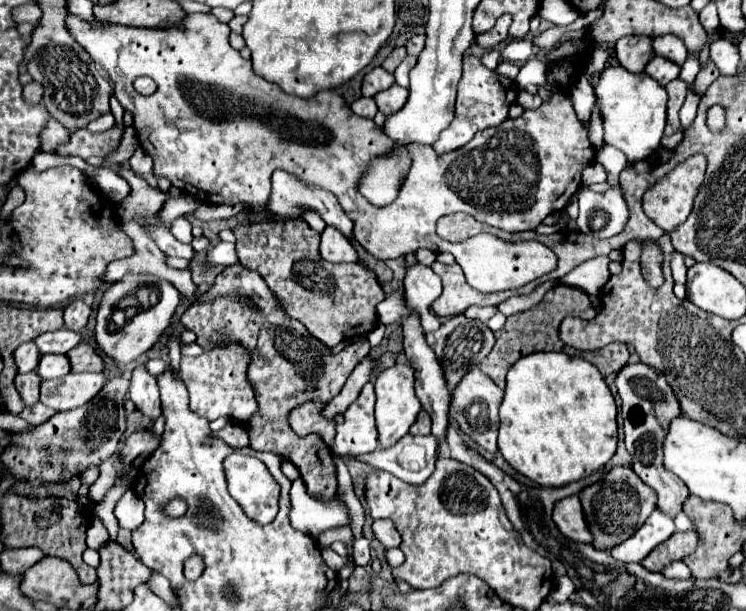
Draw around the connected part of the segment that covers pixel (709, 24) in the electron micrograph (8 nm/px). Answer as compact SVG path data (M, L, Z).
M709 2L701 14L699 14L699 20L703 24L703 28L709 32L709 36L719 28L719 16L717 16L717 6L713 2Z

